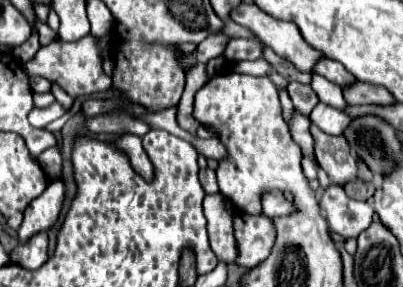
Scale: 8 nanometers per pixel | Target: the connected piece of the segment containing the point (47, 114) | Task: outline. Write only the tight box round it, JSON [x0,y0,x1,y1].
[28,102,64,128]

